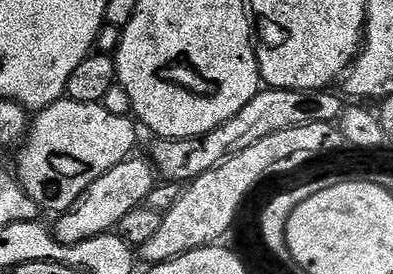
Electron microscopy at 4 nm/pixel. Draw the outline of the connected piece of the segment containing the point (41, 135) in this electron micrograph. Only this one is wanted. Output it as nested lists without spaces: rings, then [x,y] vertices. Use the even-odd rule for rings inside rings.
[[[62,99],[34,117],[37,118],[30,129],[28,126],[19,149],[16,176],[38,210],[45,212],[46,209],[52,215],[68,213],[79,195],[83,195],[99,175],[107,175],[111,167],[129,160],[136,150],[133,148],[137,145],[138,126],[134,118],[111,115],[104,103]]]

